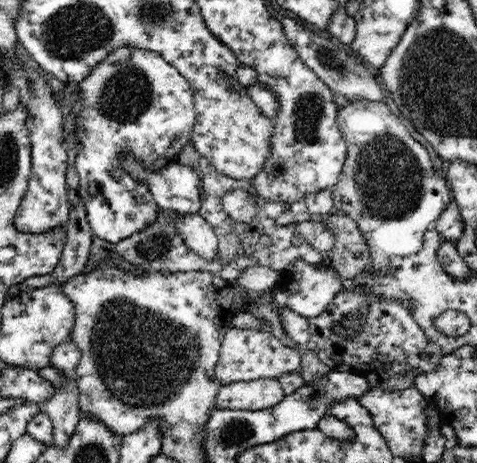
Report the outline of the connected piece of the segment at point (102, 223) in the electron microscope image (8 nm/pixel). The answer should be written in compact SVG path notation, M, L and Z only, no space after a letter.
M117 48L102 64L95 66L95 70L79 85L84 100L81 105L73 108L73 113L78 114L78 122L81 123L81 128L77 130L77 139L82 143L81 152L75 162L79 175L77 194L84 204L92 234L115 246L135 233L147 230L151 224L161 222L166 216L189 249L202 258L215 258L218 237L207 219L198 213L171 211L171 214L166 214L165 209L154 201L147 181L135 179L134 174L125 170L119 159L121 156L132 158L134 162L140 162L146 172L159 172L165 166L178 162L179 153L191 142L192 127L196 119L195 92L187 79L157 53L145 49Z

